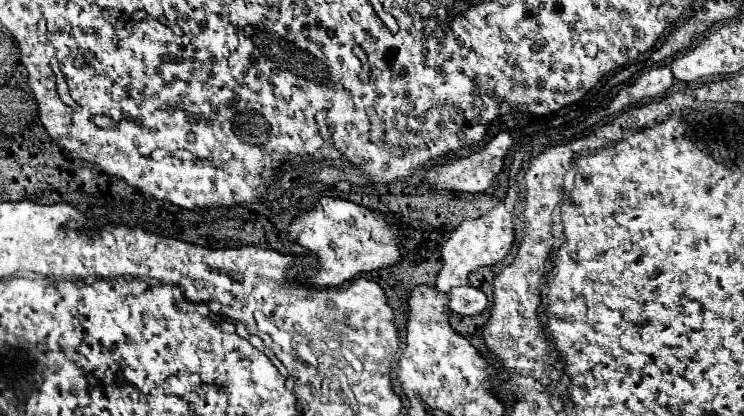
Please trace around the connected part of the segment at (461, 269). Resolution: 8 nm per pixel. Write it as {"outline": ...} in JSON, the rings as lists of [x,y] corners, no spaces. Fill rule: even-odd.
{"outline":[[[503,205],[493,207],[487,215],[481,215],[477,219],[469,219],[469,221],[463,221],[451,233],[451,237],[447,239],[447,243],[441,249],[443,267],[437,273],[435,287],[441,293],[447,293],[453,287],[467,285],[469,273],[475,271],[477,267],[485,267],[485,265],[499,263],[511,251],[513,239],[515,239],[515,235],[513,235],[513,213],[511,213],[511,209],[507,209]]]}

